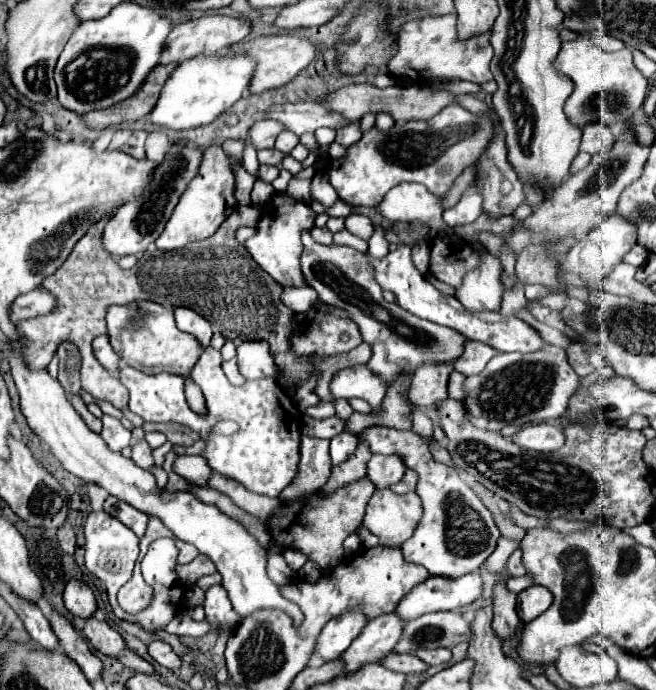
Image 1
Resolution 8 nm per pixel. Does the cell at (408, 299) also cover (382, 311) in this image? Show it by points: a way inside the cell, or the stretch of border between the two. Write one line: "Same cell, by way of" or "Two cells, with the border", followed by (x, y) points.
Two cells, with the border (396, 303), (403, 310), (407, 310), (407, 312), (423, 320), (441, 324), (441, 326), (448, 326), (454, 330)

